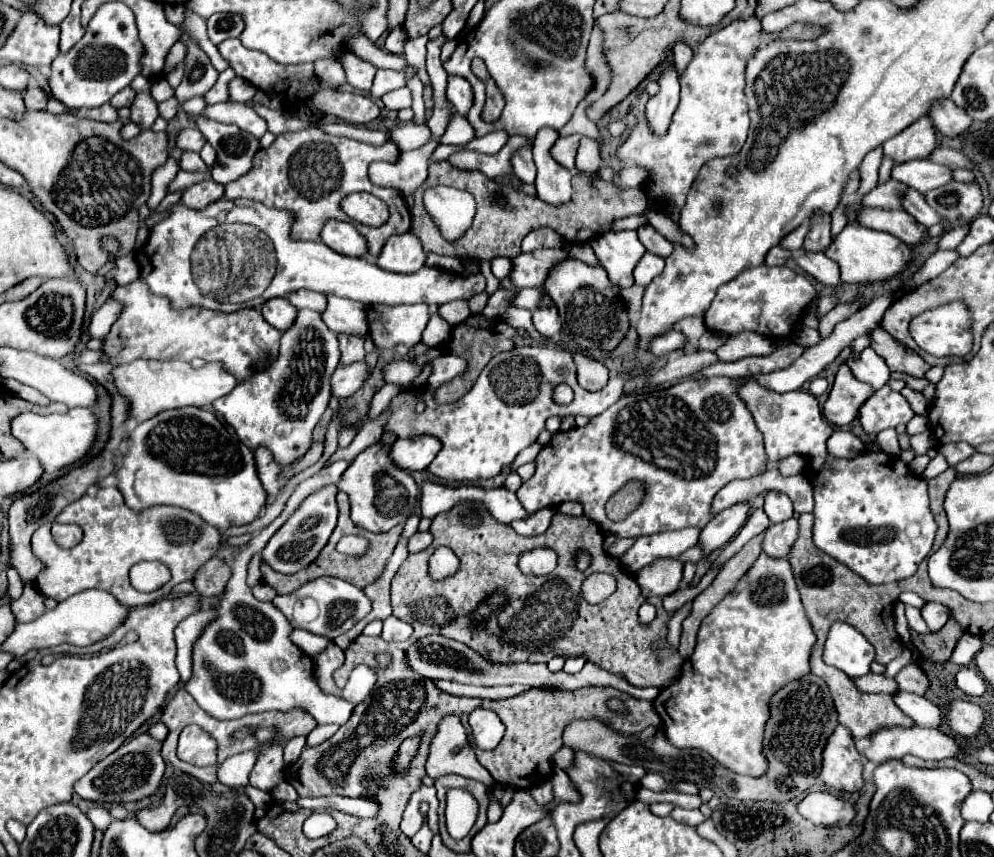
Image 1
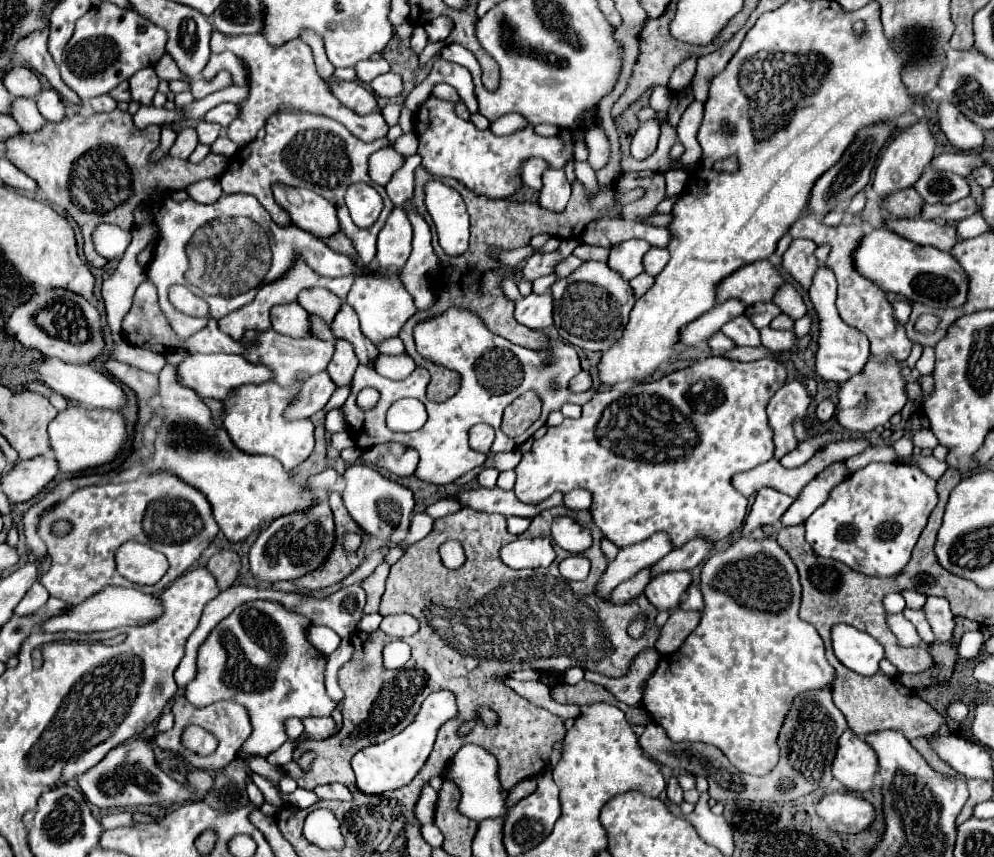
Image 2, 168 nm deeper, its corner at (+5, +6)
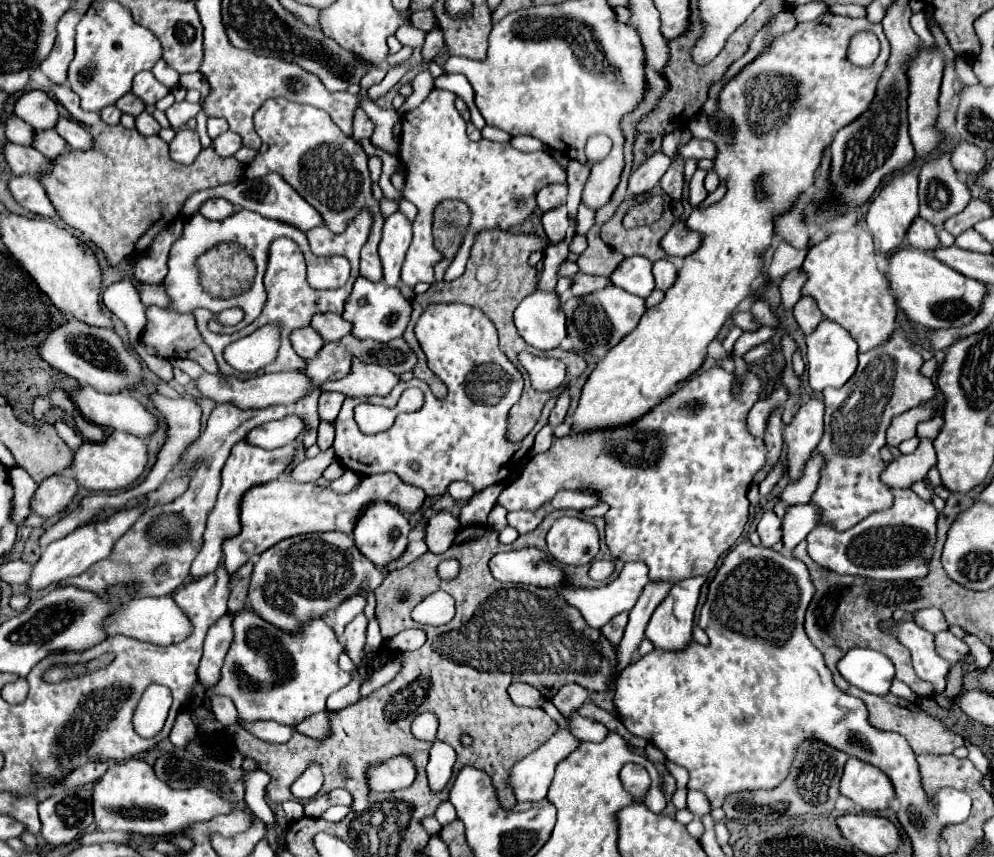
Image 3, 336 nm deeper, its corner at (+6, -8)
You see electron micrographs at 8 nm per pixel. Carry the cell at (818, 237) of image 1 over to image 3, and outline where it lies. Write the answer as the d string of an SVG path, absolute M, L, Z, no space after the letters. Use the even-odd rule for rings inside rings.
M802 295L798 299L798 303L794 305L794 317L798 321L798 325L802 327L802 331L808 335L816 329L816 325L820 323L822 319L822 313L820 309L816 307L816 301L814 299L808 299L808 295Z

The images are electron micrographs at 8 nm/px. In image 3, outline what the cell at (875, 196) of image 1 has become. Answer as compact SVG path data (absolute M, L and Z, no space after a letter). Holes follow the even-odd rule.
M916 217L906 233L906 241L910 247L916 249L924 249L924 251L932 251L936 247L940 247L938 237L936 237L936 227L932 223L928 223L922 217Z

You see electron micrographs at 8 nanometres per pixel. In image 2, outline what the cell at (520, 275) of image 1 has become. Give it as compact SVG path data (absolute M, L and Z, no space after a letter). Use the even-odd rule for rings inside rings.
M571 255L571 257L567 257L565 261L561 261L561 263L555 267L555 273L557 273L557 277L567 277L567 275L571 275L579 265L583 265L583 261L577 259L575 255Z

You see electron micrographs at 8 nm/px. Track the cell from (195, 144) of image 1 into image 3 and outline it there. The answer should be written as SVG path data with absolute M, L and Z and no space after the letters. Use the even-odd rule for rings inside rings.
M226 131L224 135L218 135L214 141L212 141L212 147L214 151L220 155L220 157L230 157L234 155L240 147L242 147L242 141L236 133L232 131Z

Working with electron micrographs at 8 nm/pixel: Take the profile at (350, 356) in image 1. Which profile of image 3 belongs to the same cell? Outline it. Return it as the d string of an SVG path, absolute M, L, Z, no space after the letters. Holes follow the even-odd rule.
M324 391L324 393L320 395L320 405L318 405L318 415L320 415L320 419L334 421L334 419L336 419L336 413L340 411L344 399L346 399L346 397L340 395L338 391Z

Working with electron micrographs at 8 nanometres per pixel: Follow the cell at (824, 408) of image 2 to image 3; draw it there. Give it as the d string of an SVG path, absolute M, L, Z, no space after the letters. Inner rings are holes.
M818 399L808 401L800 411L794 415L792 423L784 429L786 441L786 459L788 459L788 475L798 479L802 475L804 463L810 451L816 449L824 435L824 403Z

